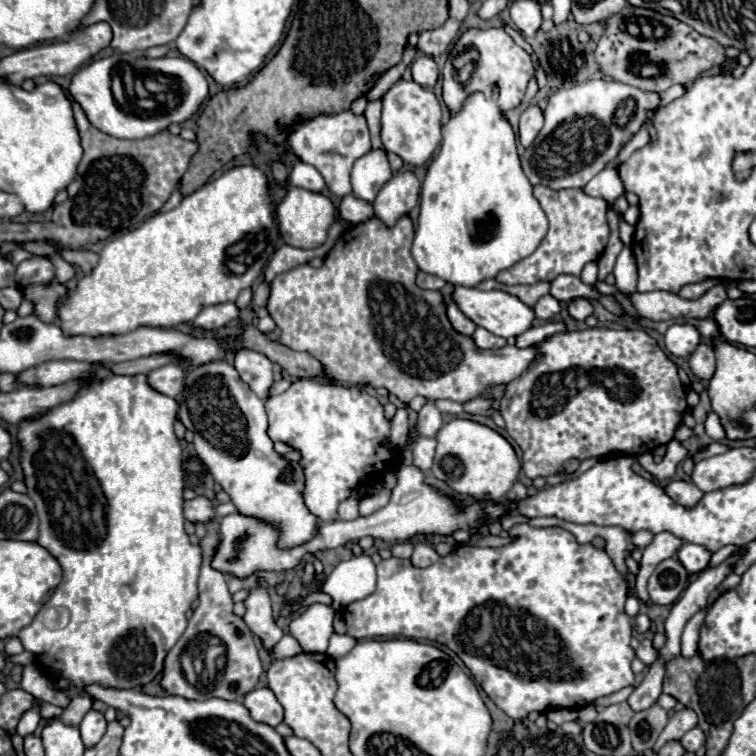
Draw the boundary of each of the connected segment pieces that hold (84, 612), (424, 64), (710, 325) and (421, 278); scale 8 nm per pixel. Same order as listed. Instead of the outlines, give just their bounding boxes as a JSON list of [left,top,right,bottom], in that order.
[[18,366,202,688],[412,56,438,88],[697,318,720,342],[416,272,446,290]]

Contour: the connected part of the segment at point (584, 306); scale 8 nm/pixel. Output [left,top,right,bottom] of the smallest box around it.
[568,298,592,322]

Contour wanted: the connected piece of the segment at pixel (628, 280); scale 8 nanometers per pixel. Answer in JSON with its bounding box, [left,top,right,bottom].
[614,246,636,298]

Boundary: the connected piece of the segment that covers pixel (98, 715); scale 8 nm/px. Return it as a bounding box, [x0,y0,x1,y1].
[80,710,106,746]

